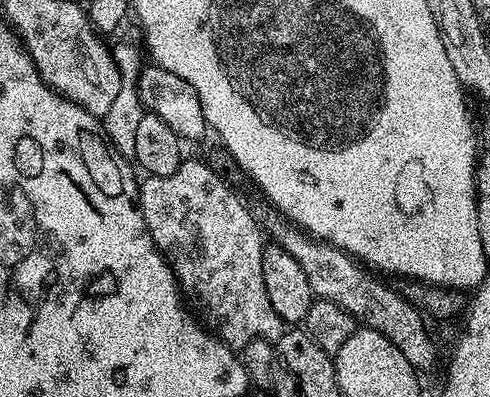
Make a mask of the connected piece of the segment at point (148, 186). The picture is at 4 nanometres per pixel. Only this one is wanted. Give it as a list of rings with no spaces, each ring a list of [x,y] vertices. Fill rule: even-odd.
[[[191,160],[181,162],[174,176],[148,176],[139,187],[140,210],[144,213],[146,228],[176,273],[183,297],[191,303],[197,315],[204,314],[207,329],[225,346],[233,348],[243,348],[256,339],[279,338],[286,323],[274,308],[270,308],[270,296],[266,296],[266,283],[262,280],[262,252],[266,238],[260,235],[260,226],[244,207],[243,200],[206,163]]]

